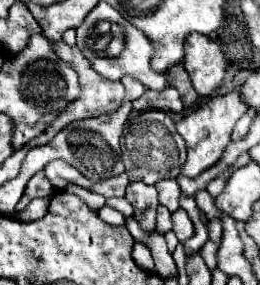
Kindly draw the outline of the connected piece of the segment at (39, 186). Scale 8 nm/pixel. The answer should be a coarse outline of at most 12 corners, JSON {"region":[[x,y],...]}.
{"region":[[41,174],[29,182],[25,194],[17,204],[21,212],[33,198],[53,194]]}

